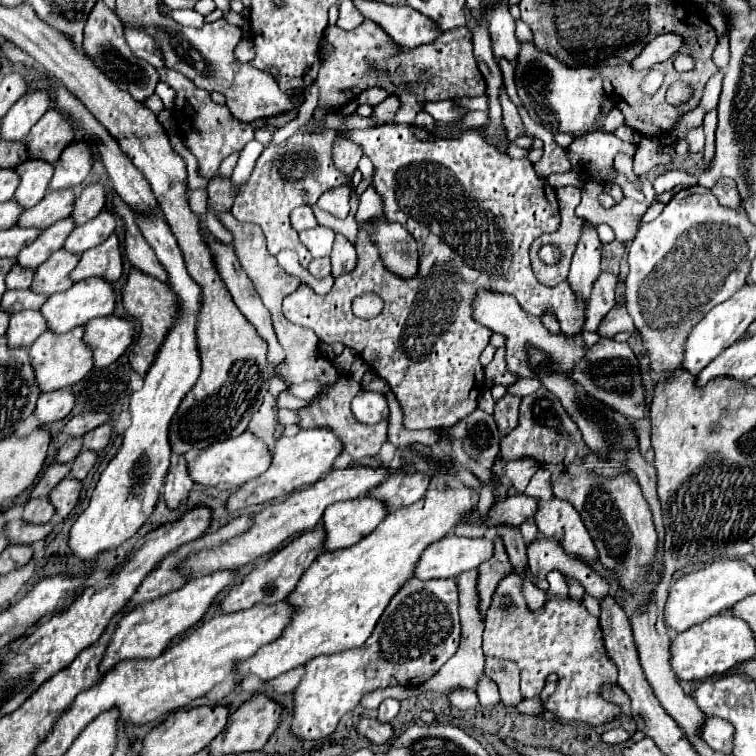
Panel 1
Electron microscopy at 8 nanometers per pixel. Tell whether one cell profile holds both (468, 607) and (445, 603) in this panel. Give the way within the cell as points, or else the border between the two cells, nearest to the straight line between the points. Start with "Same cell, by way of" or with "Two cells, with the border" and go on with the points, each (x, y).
Two cells, with the border (426, 681), (435, 676), (447, 663), (447, 660), (457, 653), (460, 644), (461, 623), (458, 613), (459, 599), (456, 579)

